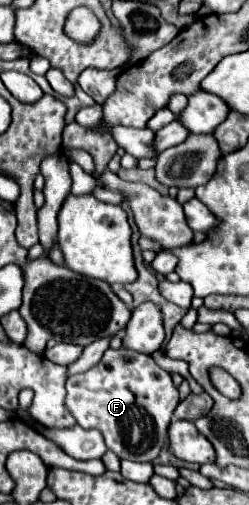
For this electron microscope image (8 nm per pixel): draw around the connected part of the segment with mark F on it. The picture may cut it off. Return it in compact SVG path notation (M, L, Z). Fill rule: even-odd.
M128 348L106 350L102 360L88 372L74 374L66 382L66 406L82 428L98 428L112 450L122 460L152 462L160 456L172 412L180 402L172 378L152 356Z

